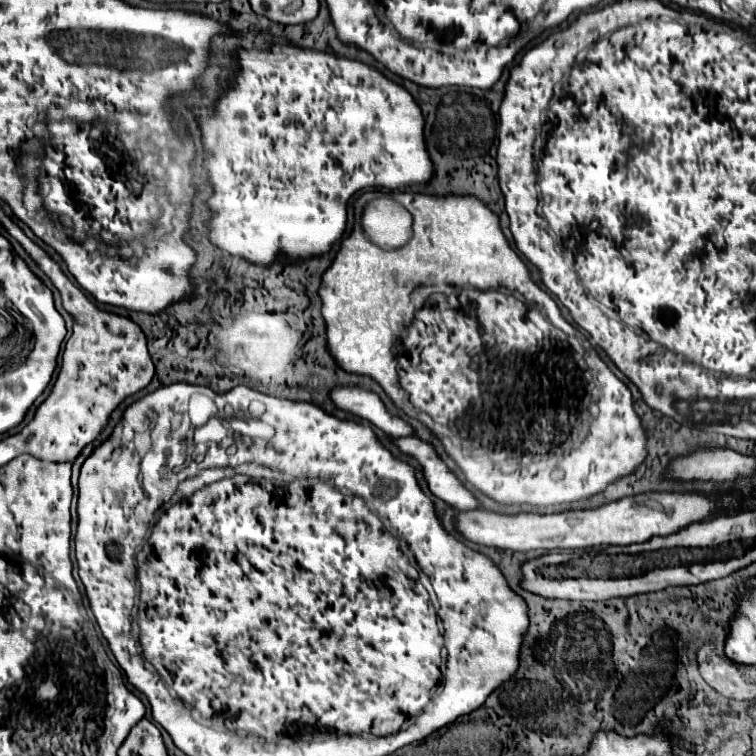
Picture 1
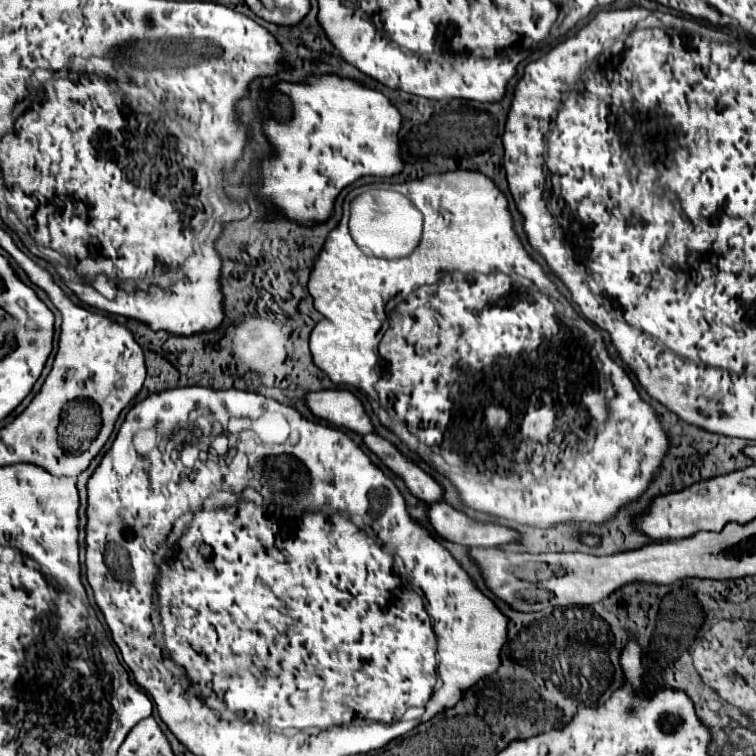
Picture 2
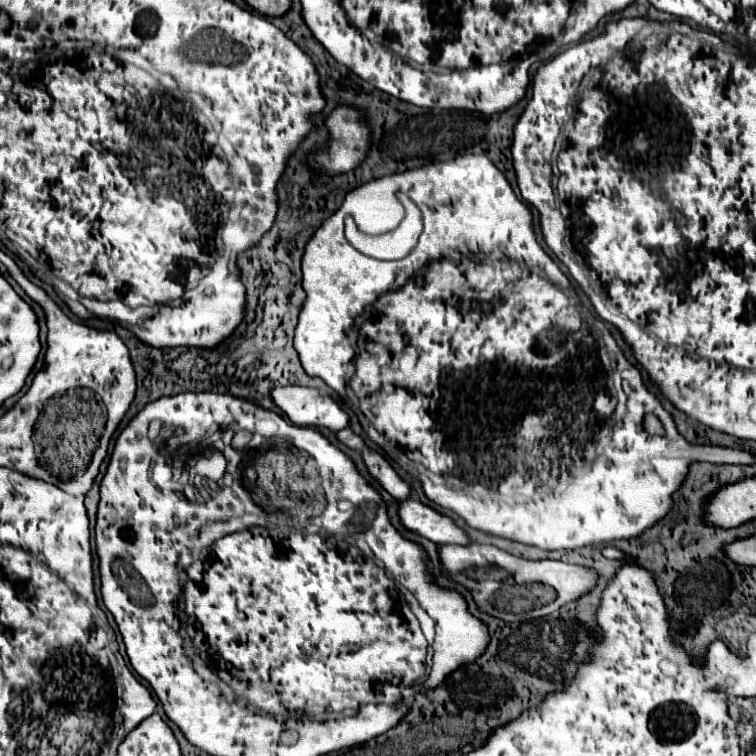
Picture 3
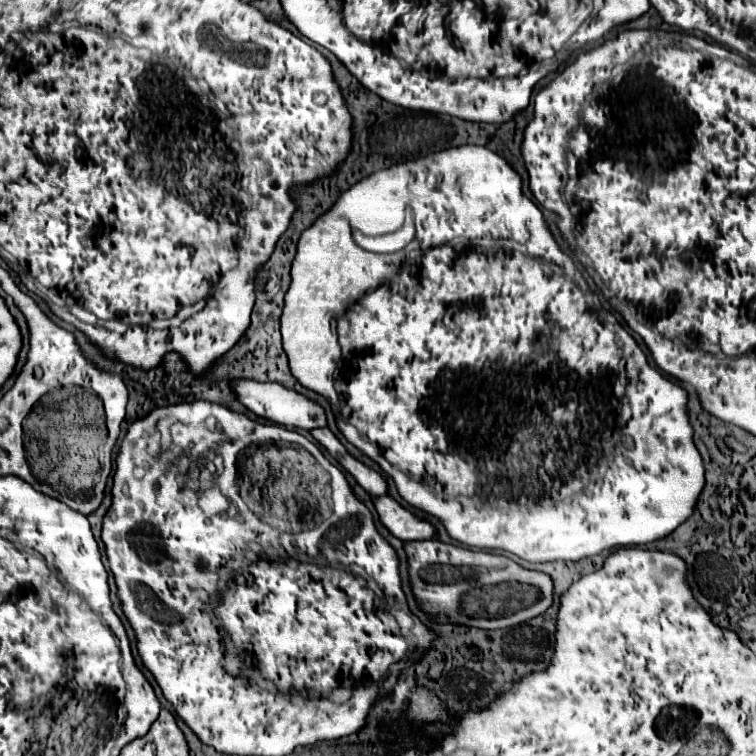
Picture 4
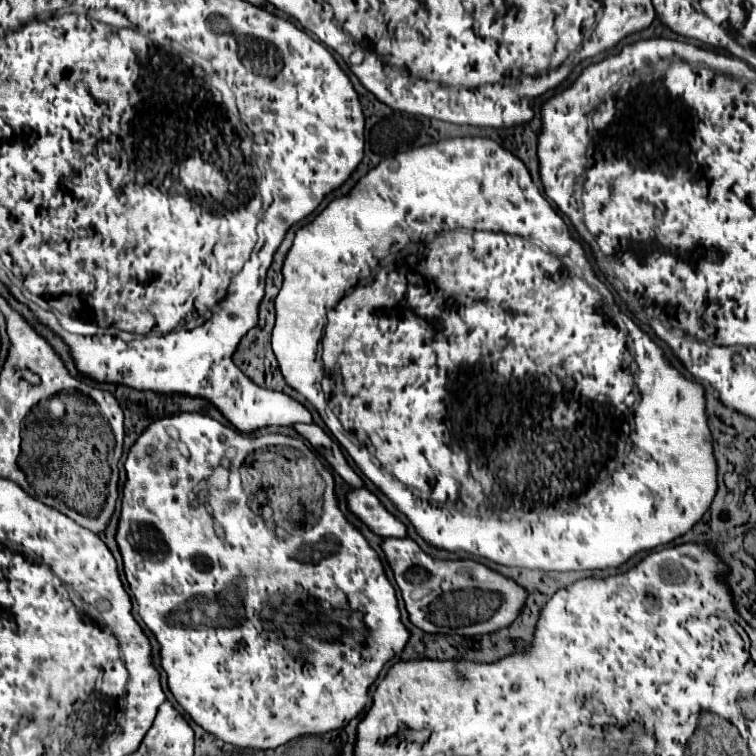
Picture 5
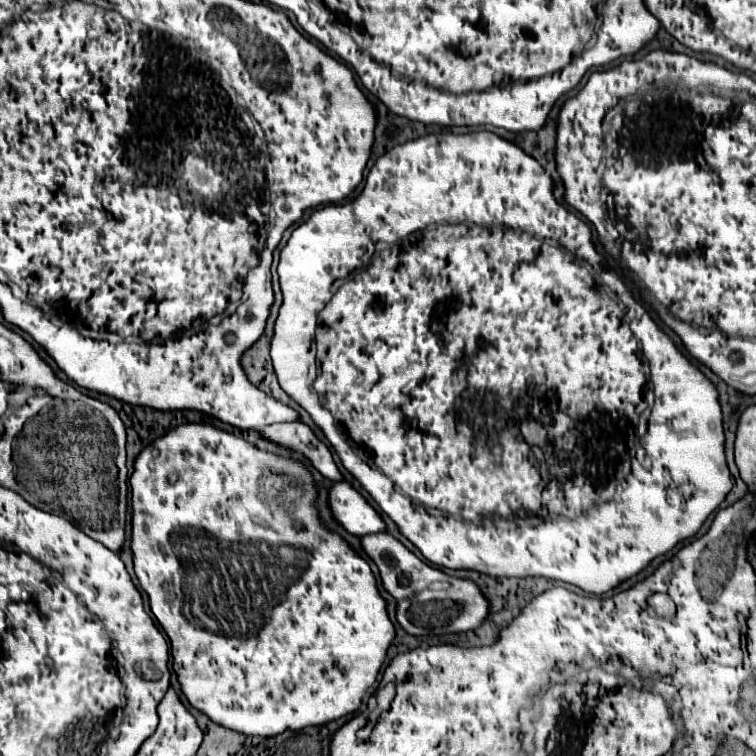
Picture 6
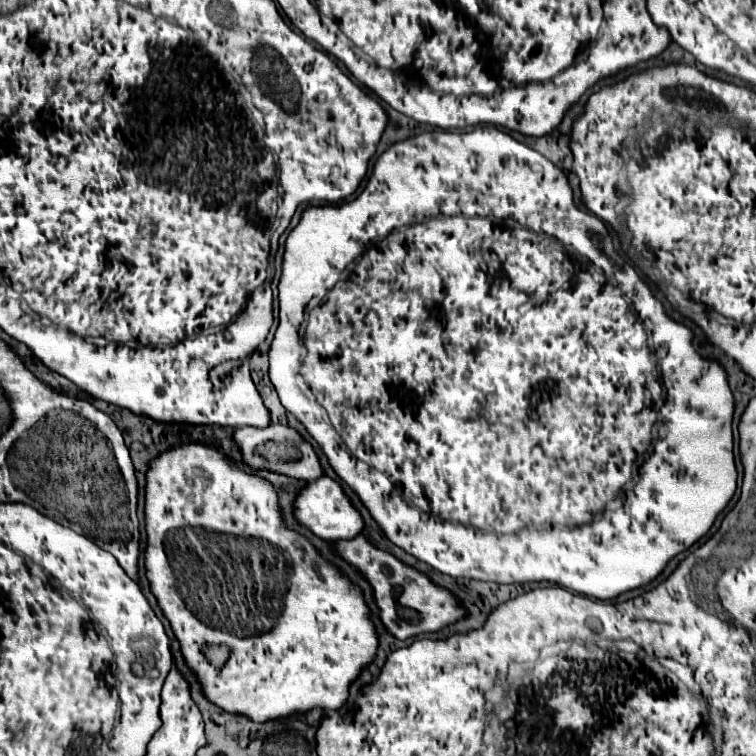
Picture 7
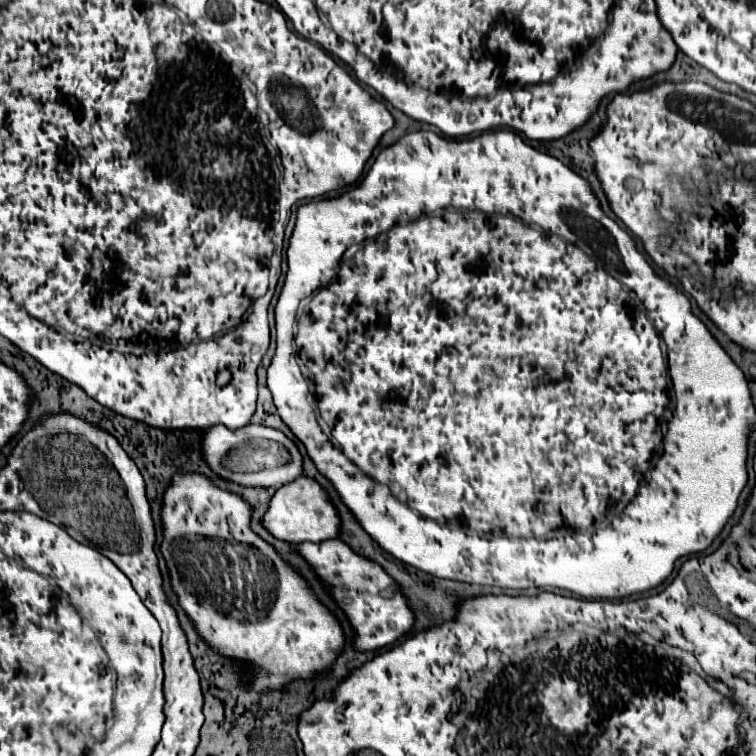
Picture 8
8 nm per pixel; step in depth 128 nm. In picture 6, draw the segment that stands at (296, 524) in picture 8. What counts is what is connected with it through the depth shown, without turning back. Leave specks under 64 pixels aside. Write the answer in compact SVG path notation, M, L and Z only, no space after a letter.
M334 482L330 486L328 508L332 518L352 536L366 536L386 530L380 514L348 482Z

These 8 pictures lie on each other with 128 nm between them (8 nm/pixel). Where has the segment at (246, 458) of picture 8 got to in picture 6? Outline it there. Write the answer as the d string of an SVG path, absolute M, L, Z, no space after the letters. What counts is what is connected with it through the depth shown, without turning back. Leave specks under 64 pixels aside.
M286 422L286 424L270 424L262 430L258 430L260 436L268 442L274 442L280 448L288 448L294 452L300 452L312 468L316 468L324 478L338 482L342 480L342 474L338 470L338 466L332 460L332 454L328 450L328 446L324 446L314 432L310 430L310 426L306 426L304 422Z

